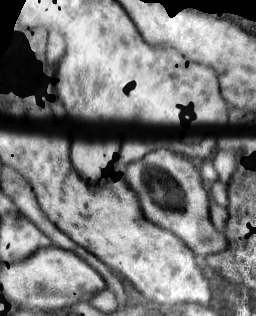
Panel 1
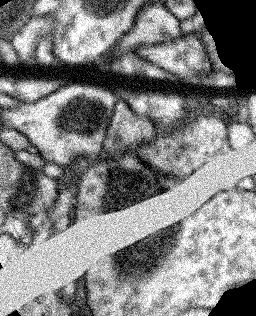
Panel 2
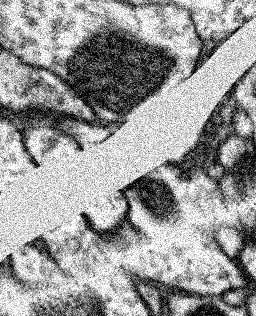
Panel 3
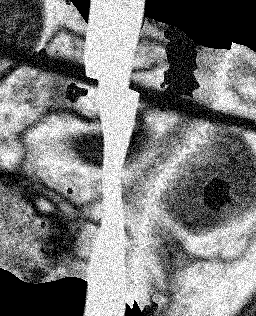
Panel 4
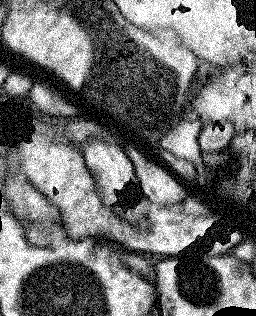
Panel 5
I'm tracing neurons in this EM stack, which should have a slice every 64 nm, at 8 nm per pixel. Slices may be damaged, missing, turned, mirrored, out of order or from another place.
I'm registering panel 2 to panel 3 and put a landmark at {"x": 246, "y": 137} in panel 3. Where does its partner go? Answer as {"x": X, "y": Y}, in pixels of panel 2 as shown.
{"x": 35, "y": 216}

